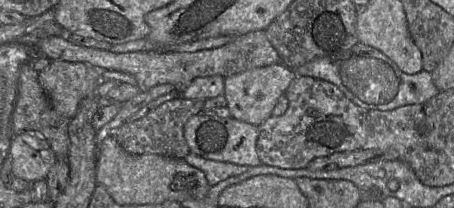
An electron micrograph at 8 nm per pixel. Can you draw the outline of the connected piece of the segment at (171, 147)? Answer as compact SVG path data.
M179 96L164 102L141 119L130 123L125 122L113 132L113 137L126 152L133 155L156 154L184 159L190 152L184 137L184 125L190 117L202 112L204 101L203 99L186 99Z

